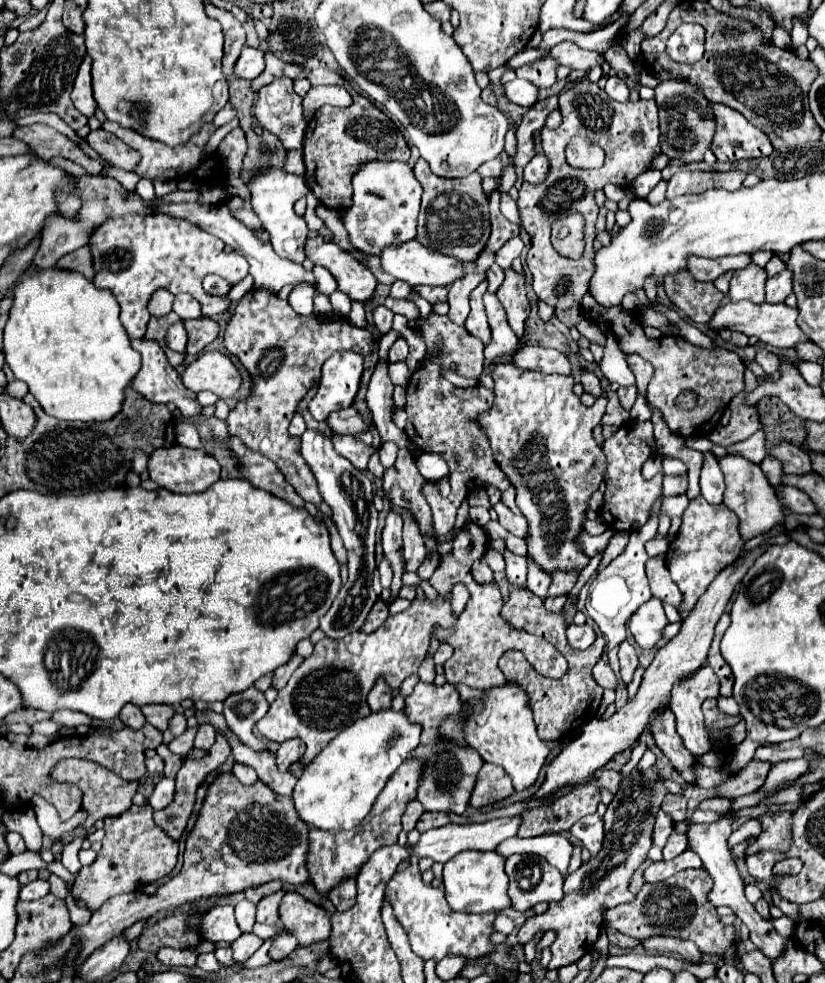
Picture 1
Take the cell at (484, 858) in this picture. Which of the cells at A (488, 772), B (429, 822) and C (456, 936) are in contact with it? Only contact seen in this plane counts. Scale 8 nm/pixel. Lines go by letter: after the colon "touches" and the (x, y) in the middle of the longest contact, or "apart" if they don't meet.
A: apart
B: apart
C: touches (464, 912)

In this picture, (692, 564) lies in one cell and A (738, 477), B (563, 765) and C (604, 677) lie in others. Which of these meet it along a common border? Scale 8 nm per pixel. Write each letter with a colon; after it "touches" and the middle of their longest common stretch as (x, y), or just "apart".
A: touches (738, 520)
B: touches (708, 587)
C: apart

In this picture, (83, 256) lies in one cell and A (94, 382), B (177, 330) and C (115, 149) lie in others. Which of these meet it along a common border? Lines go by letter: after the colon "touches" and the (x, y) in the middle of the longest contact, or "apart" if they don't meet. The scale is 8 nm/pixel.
A: touches (75, 271)
B: apart
C: apart

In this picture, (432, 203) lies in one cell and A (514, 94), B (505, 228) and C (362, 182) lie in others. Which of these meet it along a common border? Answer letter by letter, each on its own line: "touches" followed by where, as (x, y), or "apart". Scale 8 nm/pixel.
A: apart
B: touches (490, 223)
C: touches (420, 203)

